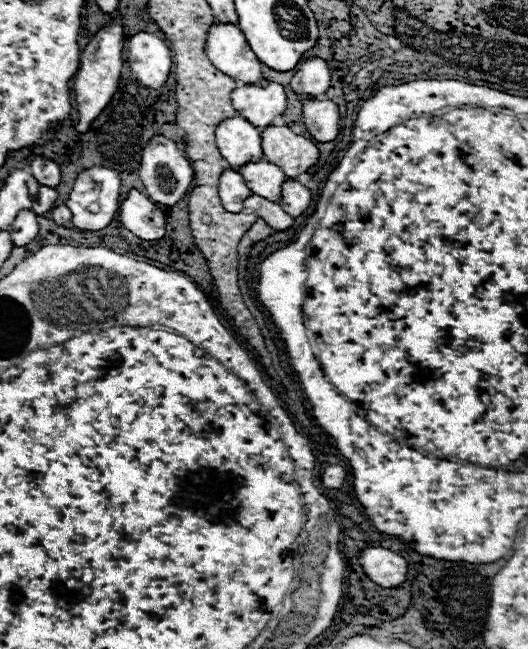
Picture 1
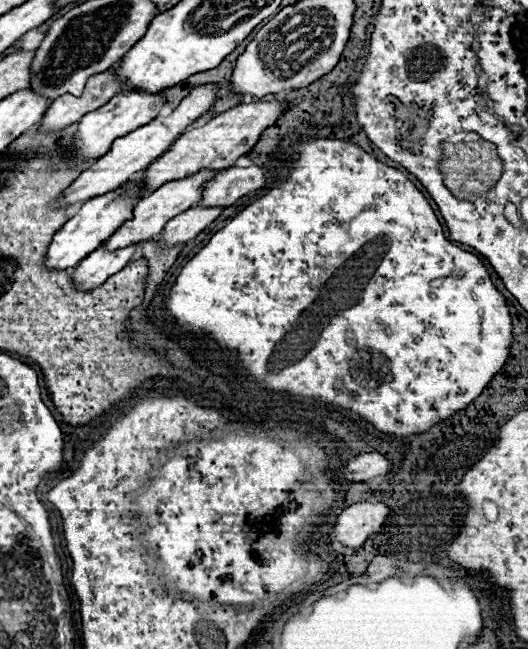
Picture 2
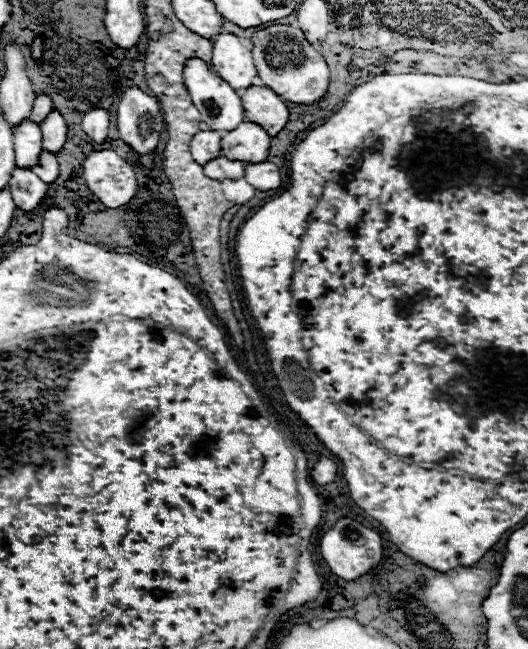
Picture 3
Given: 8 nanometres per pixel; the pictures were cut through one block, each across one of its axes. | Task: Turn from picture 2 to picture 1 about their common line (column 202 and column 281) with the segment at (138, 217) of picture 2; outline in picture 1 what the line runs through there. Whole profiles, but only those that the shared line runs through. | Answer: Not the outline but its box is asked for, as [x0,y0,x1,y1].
[238,160,286,202]

